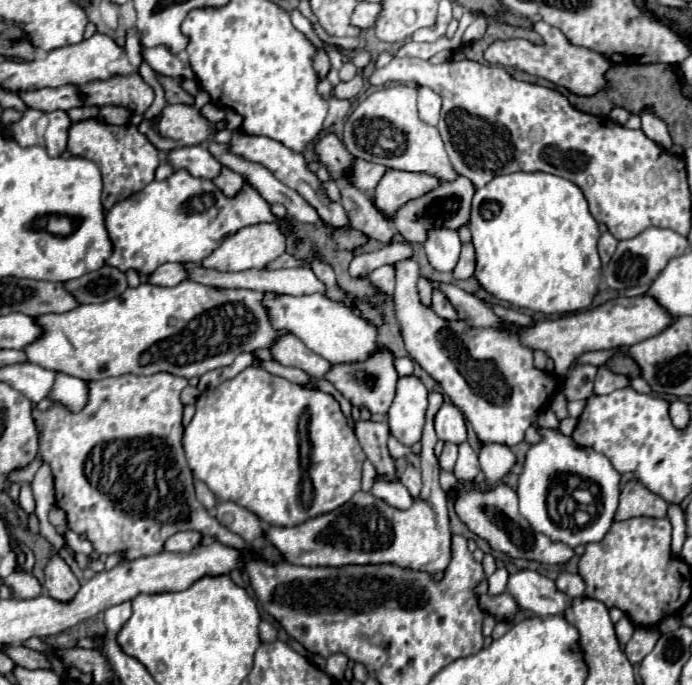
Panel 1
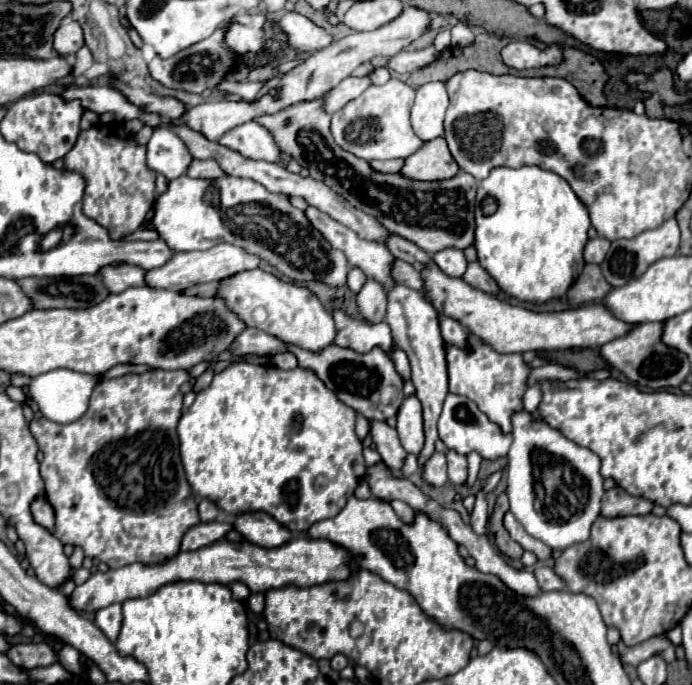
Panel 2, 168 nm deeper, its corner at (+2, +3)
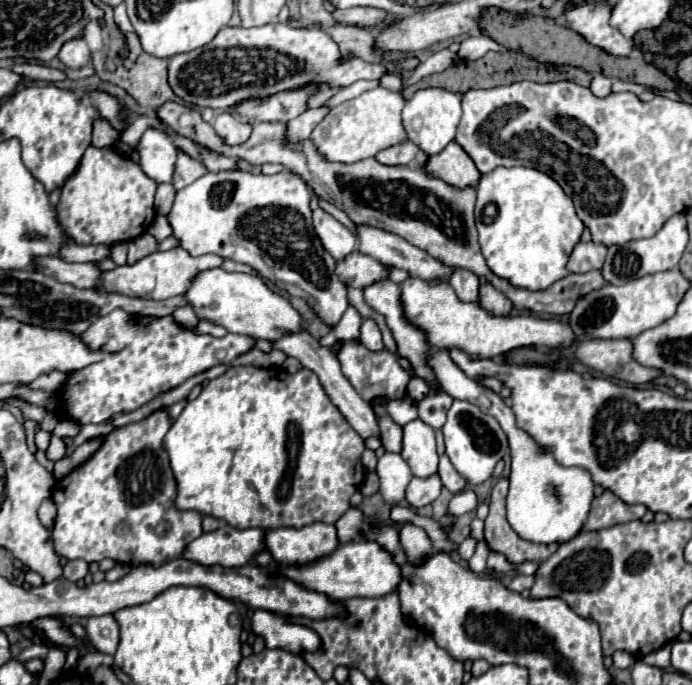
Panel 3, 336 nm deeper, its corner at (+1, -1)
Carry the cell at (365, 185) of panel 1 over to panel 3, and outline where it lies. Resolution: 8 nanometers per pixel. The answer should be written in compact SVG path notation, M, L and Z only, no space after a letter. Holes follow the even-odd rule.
M403 141L403 143L397 143L393 147L379 151L375 159L381 161L383 165L413 165L417 151L419 149L411 141Z

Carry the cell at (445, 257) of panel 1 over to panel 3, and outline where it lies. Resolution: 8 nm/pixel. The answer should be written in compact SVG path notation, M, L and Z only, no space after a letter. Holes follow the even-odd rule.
M457 269L453 277L449 279L449 285L457 293L457 297L465 303L477 303L479 301L479 279L467 271L467 269Z

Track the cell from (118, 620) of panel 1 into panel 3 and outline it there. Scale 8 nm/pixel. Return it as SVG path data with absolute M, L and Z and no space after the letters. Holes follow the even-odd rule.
M113 615L91 617L85 627L91 643L97 647L99 653L113 655L119 645L119 625L115 623Z

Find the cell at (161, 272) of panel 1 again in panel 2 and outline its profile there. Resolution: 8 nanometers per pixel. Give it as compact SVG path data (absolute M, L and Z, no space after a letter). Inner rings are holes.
M108 265L100 269L104 277L104 285L108 285L110 293L120 293L128 287L144 287L146 285L146 271L138 265Z

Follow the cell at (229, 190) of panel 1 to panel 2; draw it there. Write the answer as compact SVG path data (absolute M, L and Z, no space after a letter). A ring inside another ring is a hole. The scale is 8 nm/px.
M194 159L192 165L188 167L188 175L190 177L200 177L200 179L218 179L226 173L220 169L218 161L214 161L214 159L206 159L206 161Z

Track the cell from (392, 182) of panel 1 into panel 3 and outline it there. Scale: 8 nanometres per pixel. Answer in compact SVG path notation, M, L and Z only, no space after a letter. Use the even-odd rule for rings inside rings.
M451 141L439 155L429 157L423 171L459 189L477 187L481 179L481 173L475 167L473 159L463 151L463 147L457 141Z

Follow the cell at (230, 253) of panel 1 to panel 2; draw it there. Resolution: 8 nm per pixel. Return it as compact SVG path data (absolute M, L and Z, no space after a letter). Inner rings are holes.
M218 243L206 251L190 251L190 253L174 253L174 257L162 265L160 269L152 269L146 275L146 283L154 289L188 289L196 283L206 283L206 281L220 281L226 277L232 277L240 271L256 269L260 265L260 257L248 253L246 249L232 245L232 243Z

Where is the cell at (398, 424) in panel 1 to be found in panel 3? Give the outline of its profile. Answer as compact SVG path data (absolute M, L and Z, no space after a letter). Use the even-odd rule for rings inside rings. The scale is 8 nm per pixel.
M415 419L403 427L403 459L411 467L415 477L431 477L437 473L435 433L421 419Z

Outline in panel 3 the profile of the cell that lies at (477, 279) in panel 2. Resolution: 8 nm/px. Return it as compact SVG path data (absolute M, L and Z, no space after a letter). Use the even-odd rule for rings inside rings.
M489 283L481 285L481 307L495 317L505 317L513 311L513 303L501 291L493 289L493 285Z

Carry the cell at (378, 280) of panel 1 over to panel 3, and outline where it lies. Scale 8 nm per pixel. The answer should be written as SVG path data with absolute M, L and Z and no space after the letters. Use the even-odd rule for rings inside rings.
M365 319L361 325L361 343L369 351L381 351L383 349L383 339L377 323L373 319Z

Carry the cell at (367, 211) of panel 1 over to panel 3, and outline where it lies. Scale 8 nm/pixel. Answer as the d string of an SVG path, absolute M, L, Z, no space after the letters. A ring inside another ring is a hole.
M412 277L406 279L401 285L401 305L403 317L427 335L427 345L433 349L461 349L469 355L489 359L525 345L557 347L577 343L577 337L569 333L569 325L565 325L565 321L545 321L533 315L493 317L485 313L479 303L461 303L453 289L447 283L441 285L439 279L430 282Z

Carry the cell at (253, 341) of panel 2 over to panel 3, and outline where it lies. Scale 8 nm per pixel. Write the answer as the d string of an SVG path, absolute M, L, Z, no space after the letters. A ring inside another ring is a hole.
M115 309L109 315L99 317L79 337L91 351L99 351L107 341L117 341L121 349L107 355L99 363L73 371L55 391L57 399L63 403L61 417L75 421L77 425L111 423L113 415L131 413L151 401L155 395L179 387L183 381L209 367L231 363L255 345L255 341L247 335L227 333L221 339L197 335L183 329L171 315L149 317L127 313L123 309Z

